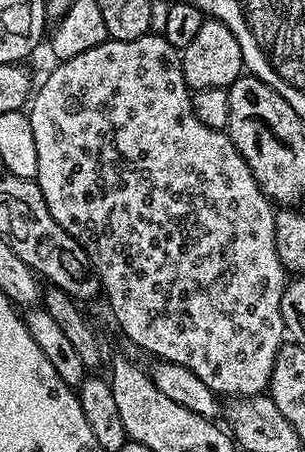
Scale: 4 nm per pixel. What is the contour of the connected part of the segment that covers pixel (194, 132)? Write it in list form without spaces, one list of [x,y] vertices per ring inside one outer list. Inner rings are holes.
[[[148,33],[133,41],[108,38],[106,43],[85,49],[85,53],[77,53],[77,57],[64,59],[54,65],[56,67],[48,73],[47,80],[40,87],[38,84],[29,103],[33,137],[37,141],[35,179],[45,197],[45,205],[49,205],[53,221],[57,221],[57,225],[61,225],[61,229],[65,229],[65,233],[69,233],[69,237],[76,239],[81,249],[85,249],[99,277],[102,294],[107,294],[107,303],[120,329],[127,334],[129,342],[156,355],[156,360],[185,365],[189,373],[197,373],[197,377],[201,377],[201,381],[205,381],[205,385],[209,385],[216,396],[264,394],[271,382],[277,353],[285,342],[281,297],[289,275],[277,257],[276,208],[257,185],[245,157],[237,153],[226,130],[209,129],[209,125],[197,121],[191,108],[191,91],[185,81],[180,48],[169,45],[169,41],[159,33]]]

